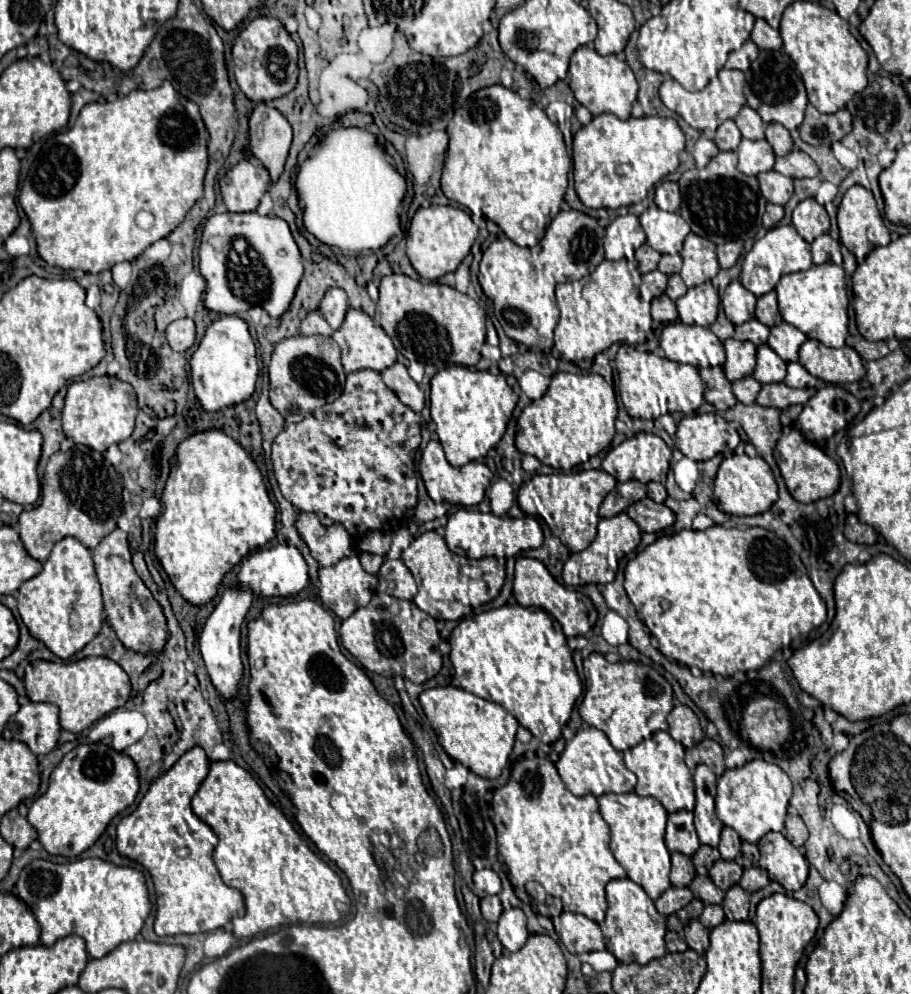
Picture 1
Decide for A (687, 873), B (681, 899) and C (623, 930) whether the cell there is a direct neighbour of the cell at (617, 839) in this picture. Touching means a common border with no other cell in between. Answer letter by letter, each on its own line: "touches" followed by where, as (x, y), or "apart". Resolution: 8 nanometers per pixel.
A: touches (670, 870)
B: touches (663, 892)
C: touches (641, 887)

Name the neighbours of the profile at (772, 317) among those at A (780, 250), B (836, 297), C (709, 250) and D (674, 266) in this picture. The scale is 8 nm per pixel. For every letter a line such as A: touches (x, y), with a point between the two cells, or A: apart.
A: touches (765, 293)
B: touches (778, 305)
C: apart
D: apart

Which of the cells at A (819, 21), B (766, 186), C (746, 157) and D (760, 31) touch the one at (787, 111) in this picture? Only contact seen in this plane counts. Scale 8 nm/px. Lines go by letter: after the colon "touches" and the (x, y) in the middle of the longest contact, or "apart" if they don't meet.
A: touches (798, 73)
B: apart
C: apart
D: touches (771, 50)

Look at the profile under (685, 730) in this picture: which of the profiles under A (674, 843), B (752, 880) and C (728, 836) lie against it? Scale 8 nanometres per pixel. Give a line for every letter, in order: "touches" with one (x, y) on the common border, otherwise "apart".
A: apart
B: apart
C: apart

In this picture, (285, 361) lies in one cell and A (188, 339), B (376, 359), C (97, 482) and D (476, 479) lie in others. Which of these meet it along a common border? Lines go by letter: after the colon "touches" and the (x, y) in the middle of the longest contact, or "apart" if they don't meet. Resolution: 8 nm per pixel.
A: apart
B: touches (340, 354)
C: apart
D: apart

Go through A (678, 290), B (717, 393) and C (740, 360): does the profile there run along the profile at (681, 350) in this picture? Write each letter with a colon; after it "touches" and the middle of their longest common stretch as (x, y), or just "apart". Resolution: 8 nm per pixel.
A: apart
B: touches (711, 367)
C: touches (724, 353)

